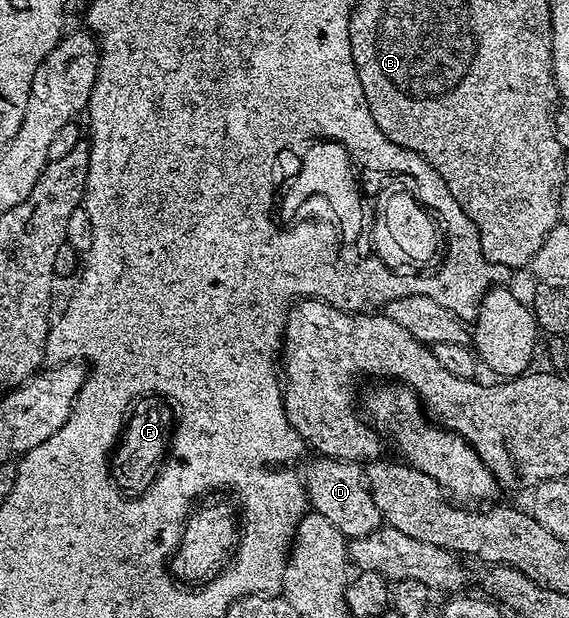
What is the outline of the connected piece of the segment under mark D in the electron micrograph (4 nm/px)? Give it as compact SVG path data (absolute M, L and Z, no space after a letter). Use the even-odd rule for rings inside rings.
M316 456L313 459L313 462L302 470L303 486L308 496L309 507L315 513L326 516L326 520L330 520L330 524L334 524L334 528L338 528L338 532L344 535L345 539L365 538L367 534L374 532L381 525L382 519L368 491L368 482L364 479L363 469L357 463L339 462L336 458Z

